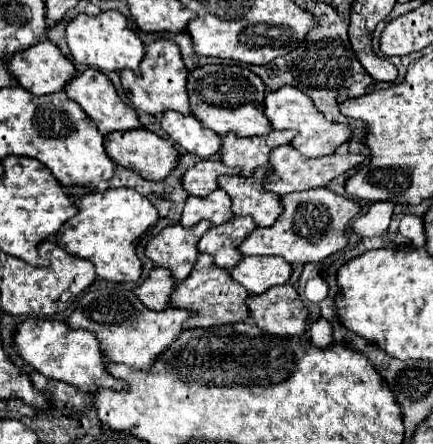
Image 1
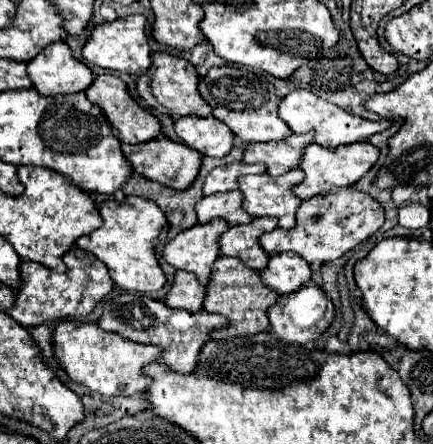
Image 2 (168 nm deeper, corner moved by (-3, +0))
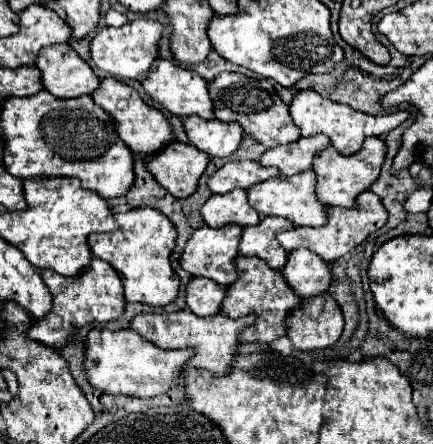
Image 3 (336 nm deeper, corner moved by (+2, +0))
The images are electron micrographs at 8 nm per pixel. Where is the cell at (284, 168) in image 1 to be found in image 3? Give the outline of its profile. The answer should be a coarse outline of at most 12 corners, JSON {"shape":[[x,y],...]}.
{"shape":[[368,137],[354,155],[326,147],[314,159],[318,199],[356,207],[380,177],[386,143]]}

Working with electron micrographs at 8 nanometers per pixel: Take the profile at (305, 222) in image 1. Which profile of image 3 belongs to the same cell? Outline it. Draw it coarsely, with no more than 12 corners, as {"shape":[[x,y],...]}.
{"shape":[[364,191],[354,209],[328,207],[322,227],[278,235],[286,251],[306,247],[332,263],[388,219]]}

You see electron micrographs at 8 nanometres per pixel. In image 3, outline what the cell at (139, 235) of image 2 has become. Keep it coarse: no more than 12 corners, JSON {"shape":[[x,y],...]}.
{"shape":[[156,209],[116,213],[92,233],[98,259],[120,275],[128,303],[166,307],[176,229]]}

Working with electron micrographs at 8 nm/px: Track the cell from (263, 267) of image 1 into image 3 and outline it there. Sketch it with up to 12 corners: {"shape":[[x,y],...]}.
{"shape":[[308,249],[288,255],[282,269],[304,299],[326,293],[330,263]]}

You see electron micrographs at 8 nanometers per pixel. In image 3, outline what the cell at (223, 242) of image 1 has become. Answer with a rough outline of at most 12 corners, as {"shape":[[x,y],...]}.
{"shape":[[264,217],[244,227],[240,255],[284,267],[288,251],[276,235],[294,225],[284,217]]}

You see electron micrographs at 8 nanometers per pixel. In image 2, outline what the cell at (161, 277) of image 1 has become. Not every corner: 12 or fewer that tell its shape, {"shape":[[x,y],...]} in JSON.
{"shape":[[175,271],[165,295],[171,309],[201,311],[205,287],[193,273]]}

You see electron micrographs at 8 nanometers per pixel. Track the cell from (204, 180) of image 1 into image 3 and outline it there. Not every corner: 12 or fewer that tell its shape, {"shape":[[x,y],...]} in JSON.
{"shape":[[232,161],[208,179],[212,193],[250,189],[276,167],[256,161]]}

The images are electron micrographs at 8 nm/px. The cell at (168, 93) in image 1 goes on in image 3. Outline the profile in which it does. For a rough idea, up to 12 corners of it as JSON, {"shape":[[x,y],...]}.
{"shape":[[156,59],[144,91],[178,117],[214,119],[208,83]]}

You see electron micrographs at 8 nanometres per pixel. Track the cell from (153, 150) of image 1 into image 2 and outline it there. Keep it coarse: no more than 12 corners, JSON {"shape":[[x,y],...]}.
{"shape":[[167,137],[121,151],[135,173],[173,189],[195,181],[201,155]]}

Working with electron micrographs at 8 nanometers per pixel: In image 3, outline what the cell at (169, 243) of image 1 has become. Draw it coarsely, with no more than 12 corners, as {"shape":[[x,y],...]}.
{"shape":[[240,225],[196,229],[182,269],[220,285],[238,279]]}

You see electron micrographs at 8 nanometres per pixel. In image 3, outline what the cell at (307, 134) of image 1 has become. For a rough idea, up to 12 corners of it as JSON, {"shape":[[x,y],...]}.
{"shape":[[296,93],[290,115],[302,137],[324,133],[342,155],[386,135],[410,111],[376,117]]}

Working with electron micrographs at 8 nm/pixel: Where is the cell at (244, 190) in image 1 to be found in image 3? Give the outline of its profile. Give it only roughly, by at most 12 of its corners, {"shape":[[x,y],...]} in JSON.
{"shape":[[312,169],[248,189],[260,215],[326,223]]}

